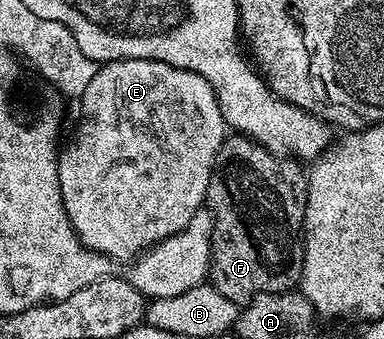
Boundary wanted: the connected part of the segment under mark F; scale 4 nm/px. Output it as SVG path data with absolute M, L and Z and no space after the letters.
M240 133L230 134L215 157L211 181L205 194L207 209L213 214L208 282L235 304L244 305L263 293L292 291L301 282L307 175L300 166L302 164L296 158L278 157L256 139L248 139Z

